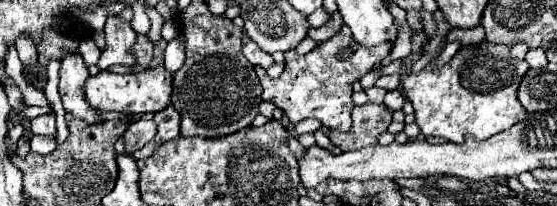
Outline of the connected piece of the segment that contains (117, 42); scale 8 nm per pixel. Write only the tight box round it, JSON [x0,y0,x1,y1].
[98,17,136,69]

